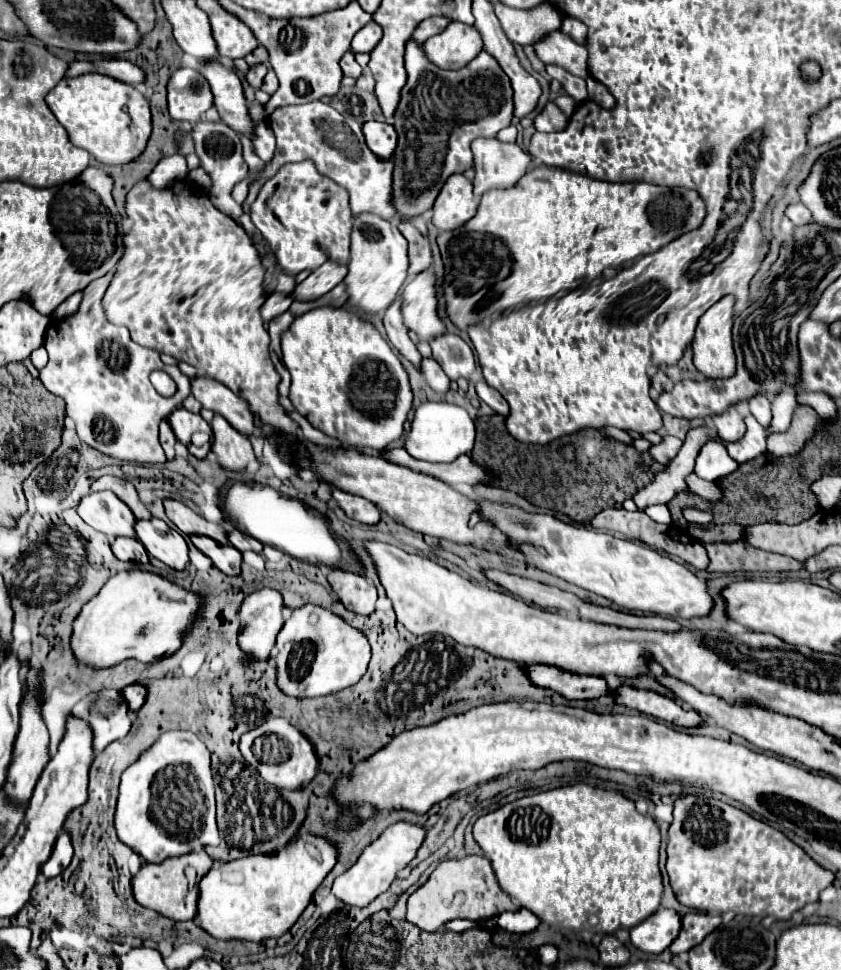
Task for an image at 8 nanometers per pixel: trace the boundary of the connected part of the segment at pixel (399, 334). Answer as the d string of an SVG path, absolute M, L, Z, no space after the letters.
M397 296L391 306L383 312L383 326L387 330L387 336L391 340L391 344L407 358L411 360L417 368L419 368L419 362L421 362L421 354L417 352L415 344L411 342L411 338L407 336L407 328L403 324L403 318L401 318L401 296Z

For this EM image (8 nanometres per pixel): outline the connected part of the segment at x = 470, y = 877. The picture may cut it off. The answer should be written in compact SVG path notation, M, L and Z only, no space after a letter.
M465 856L455 860L443 860L429 876L429 880L417 888L407 900L407 920L423 928L425 932L441 930L449 920L485 920L501 912L519 910L513 900L499 888L491 864L483 856Z

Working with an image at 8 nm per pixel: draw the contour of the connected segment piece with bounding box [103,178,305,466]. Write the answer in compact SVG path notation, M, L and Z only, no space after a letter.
M147 178L139 180L139 182L127 192L127 196L125 196L125 214L127 214L127 218L133 222L133 226L131 226L129 234L125 236L125 254L123 254L123 258L117 262L117 266L115 266L115 270L113 270L113 280L111 280L111 284L109 284L109 288L107 288L105 296L103 296L103 310L105 310L107 320L113 322L113 324L123 324L123 326L129 330L133 342L137 342L137 344L141 344L141 346L145 346L145 348L157 350L159 354L169 354L169 356L173 356L173 358L177 358L177 360L181 360L181 362L187 362L187 364L195 366L195 368L199 370L199 374L209 376L209 378L215 378L215 380L223 382L227 388L231 388L237 396L241 396L241 398L249 404L251 414L253 414L255 418L259 418L261 424L271 432L271 436L269 436L269 446L271 446L273 454L277 454L281 462L293 466L293 464L295 464L295 458L299 456L299 450L305 450L305 446L303 446L303 434L301 434L301 426L289 416L289 412L287 412L287 410L283 408L283 404L279 402L279 382L281 382L281 376L279 376L279 372L275 370L275 366L273 366L273 362L271 362L271 356L269 356L269 332L265 330L263 320L261 320L261 316L259 316L259 308L261 308L261 304L263 304L265 298L267 298L265 292L263 292L263 288L261 288L263 272L265 272L265 270L263 270L263 266L261 266L261 262L259 262L259 252L257 252L255 246L251 244L251 238L245 234L245 230L243 230L233 218L229 218L229 216L225 216L223 212L219 212L219 210L213 206L213 202L209 200L207 194L193 190L187 180L175 182L173 186L161 188L161 190L153 188Z

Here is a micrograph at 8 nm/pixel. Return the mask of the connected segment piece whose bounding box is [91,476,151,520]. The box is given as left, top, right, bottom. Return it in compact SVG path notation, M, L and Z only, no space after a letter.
M101 476L101 478L97 478L91 484L91 490L93 492L111 490L111 492L115 492L135 512L135 518L139 518L139 520L141 518L145 518L145 520L151 518L151 512L141 504L135 486L131 482L127 482L127 480L123 480L123 478L117 478L117 476Z

